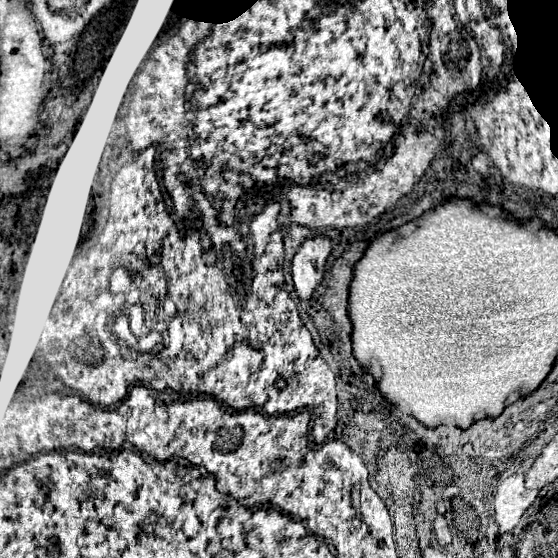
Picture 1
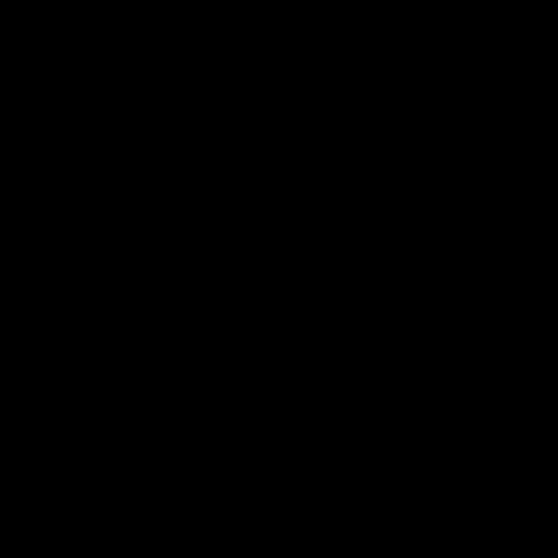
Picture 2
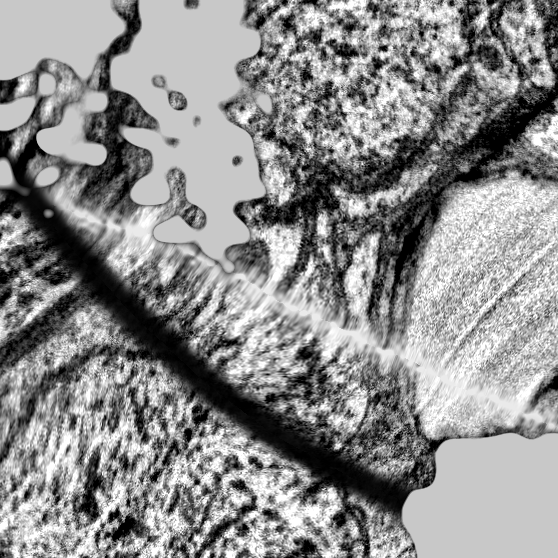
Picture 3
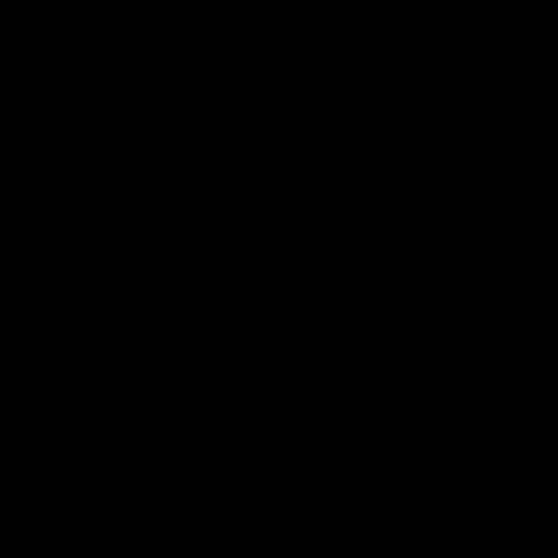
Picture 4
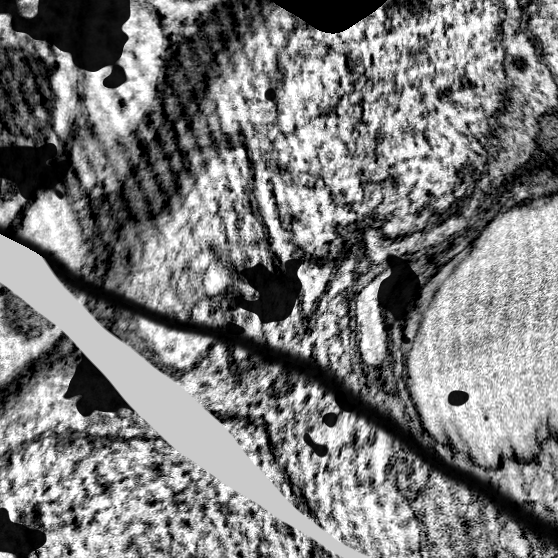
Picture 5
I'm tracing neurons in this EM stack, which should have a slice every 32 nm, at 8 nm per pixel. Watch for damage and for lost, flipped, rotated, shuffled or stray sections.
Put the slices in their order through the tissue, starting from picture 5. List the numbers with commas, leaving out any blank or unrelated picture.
5, 3, 1

